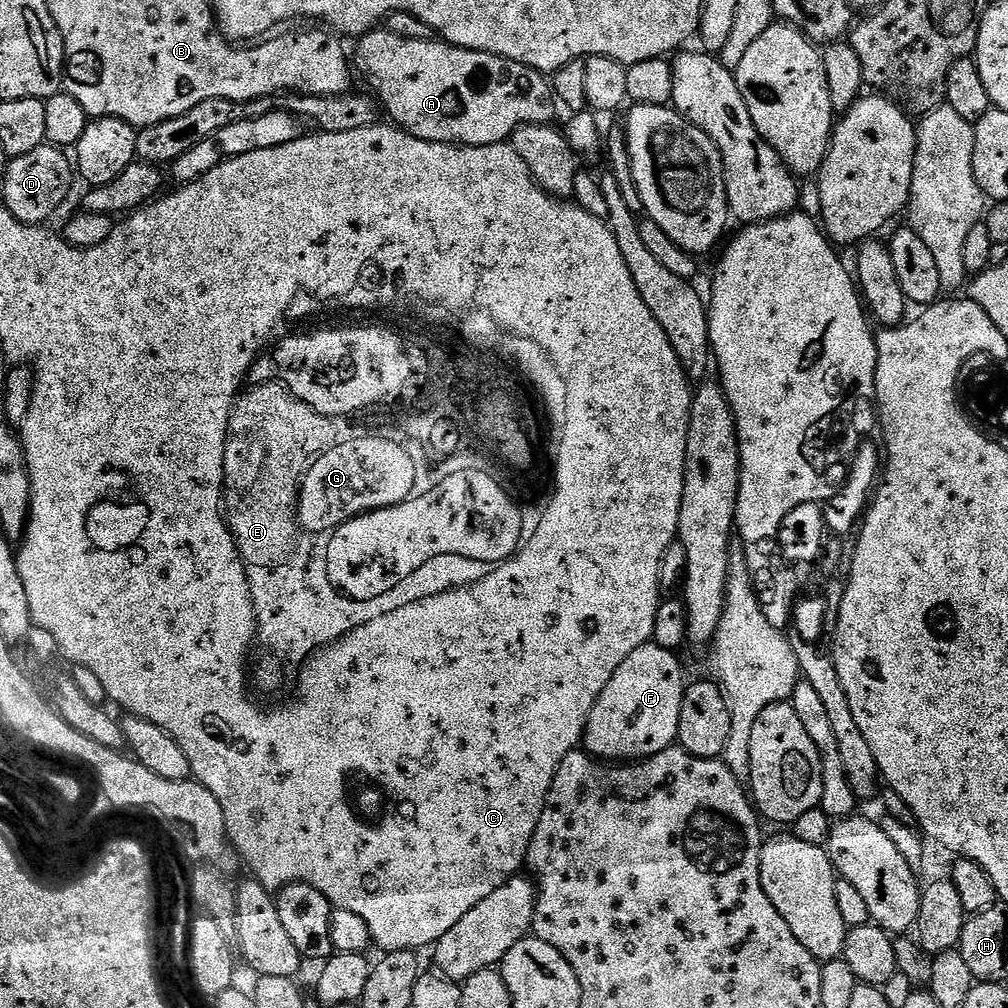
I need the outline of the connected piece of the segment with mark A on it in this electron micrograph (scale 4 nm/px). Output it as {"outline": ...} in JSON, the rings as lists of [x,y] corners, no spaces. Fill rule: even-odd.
{"outline":[[[387,30],[366,32],[355,44],[354,64],[359,75],[361,72],[368,79],[367,87],[382,105],[387,119],[412,136],[443,144],[490,146],[505,143],[512,132],[525,122],[547,124],[553,119],[548,103],[553,103],[554,93],[545,73],[536,72],[505,56],[455,48],[439,38],[412,40]]]}

